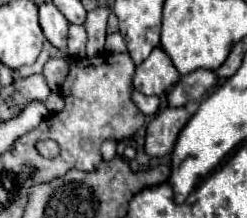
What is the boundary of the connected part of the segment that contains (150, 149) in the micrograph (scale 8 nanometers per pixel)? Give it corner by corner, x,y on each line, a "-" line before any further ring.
163,108
147,126
145,152
149,156
165,156
173,150
177,134
187,124
191,114
185,108

